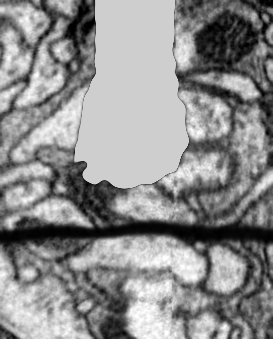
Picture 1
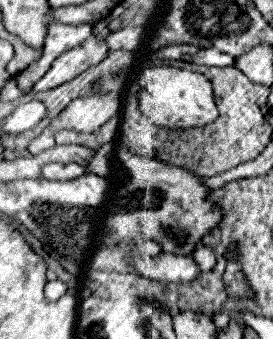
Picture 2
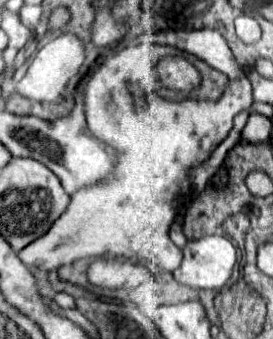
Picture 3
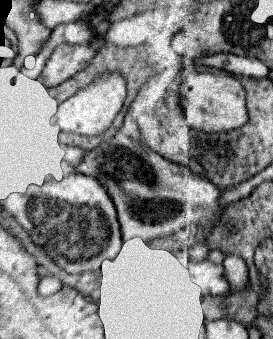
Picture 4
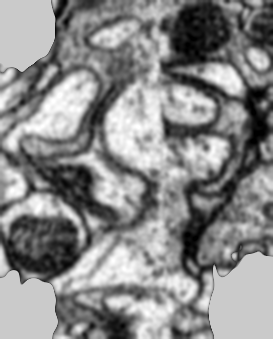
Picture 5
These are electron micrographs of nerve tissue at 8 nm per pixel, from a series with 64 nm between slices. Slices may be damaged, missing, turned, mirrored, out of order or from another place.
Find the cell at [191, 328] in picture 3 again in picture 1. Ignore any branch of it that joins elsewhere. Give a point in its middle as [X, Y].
[210, 332]

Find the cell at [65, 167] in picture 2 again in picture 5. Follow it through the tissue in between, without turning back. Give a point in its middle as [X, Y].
[6, 185]

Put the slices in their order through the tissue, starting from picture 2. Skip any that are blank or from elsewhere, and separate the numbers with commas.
2, 4, 1, 5, 3

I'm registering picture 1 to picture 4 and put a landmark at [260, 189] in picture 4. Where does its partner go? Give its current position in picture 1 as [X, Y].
[247, 216]

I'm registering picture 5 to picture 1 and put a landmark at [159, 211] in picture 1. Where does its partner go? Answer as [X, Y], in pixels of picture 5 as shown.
[149, 195]

